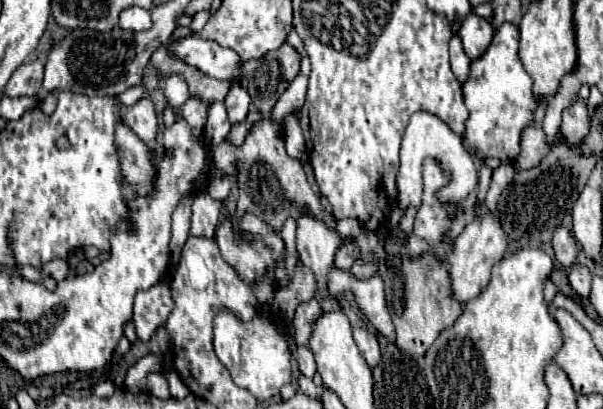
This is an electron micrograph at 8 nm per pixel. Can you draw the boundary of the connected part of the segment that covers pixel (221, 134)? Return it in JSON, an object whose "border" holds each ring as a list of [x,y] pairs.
{"border":[[[214,102],[208,110],[208,124],[206,124],[206,134],[204,134],[206,142],[210,146],[218,146],[230,134],[230,128],[232,128],[232,124],[228,122],[224,104]]]}

